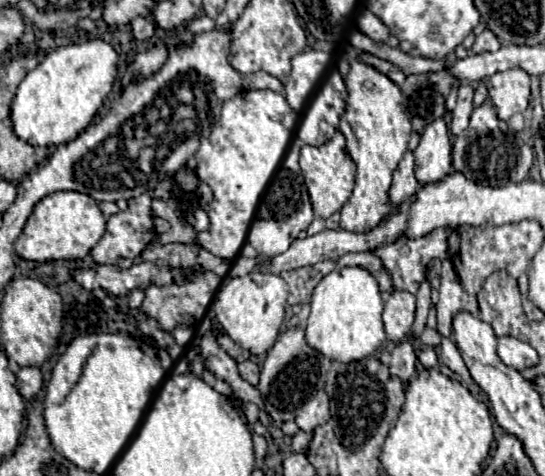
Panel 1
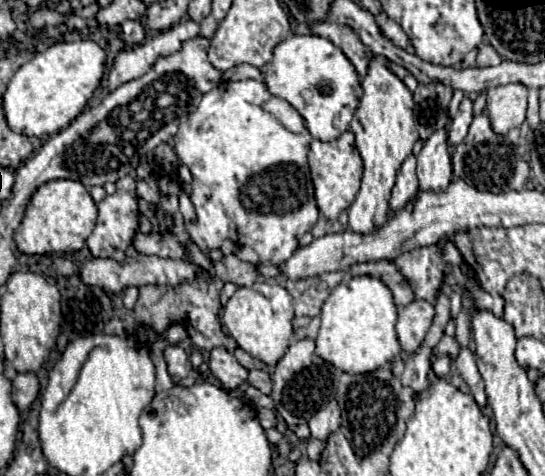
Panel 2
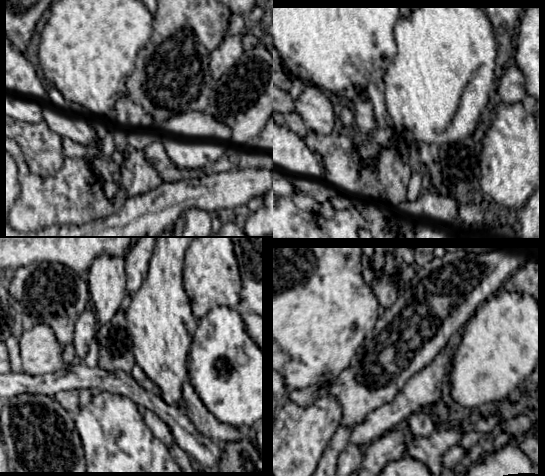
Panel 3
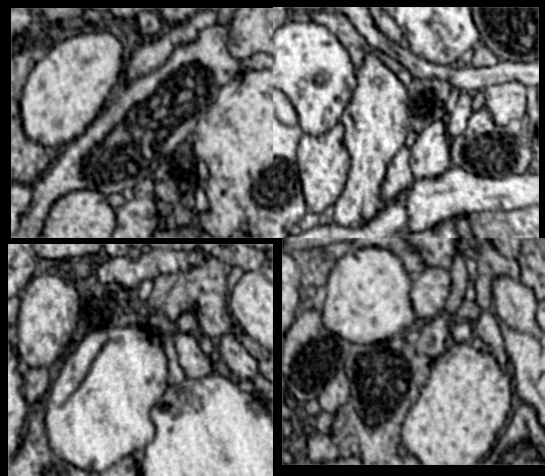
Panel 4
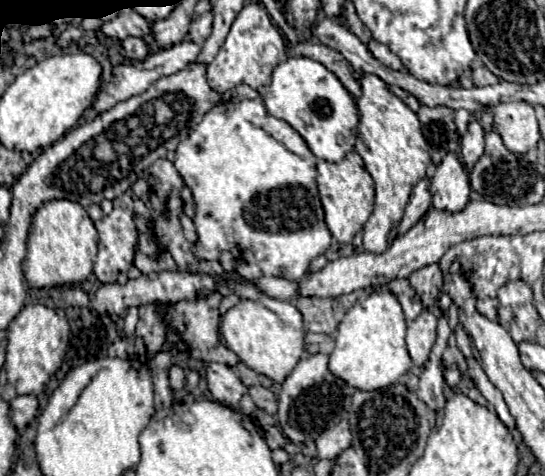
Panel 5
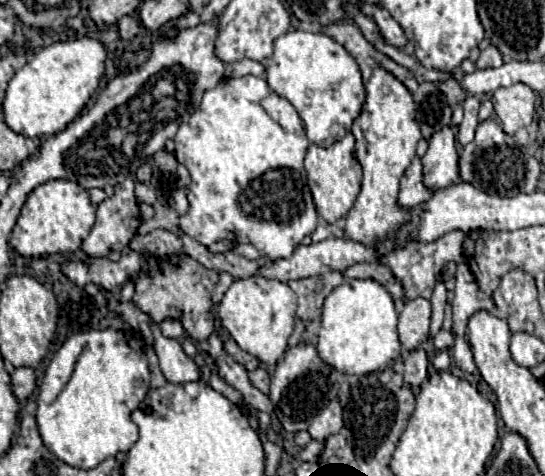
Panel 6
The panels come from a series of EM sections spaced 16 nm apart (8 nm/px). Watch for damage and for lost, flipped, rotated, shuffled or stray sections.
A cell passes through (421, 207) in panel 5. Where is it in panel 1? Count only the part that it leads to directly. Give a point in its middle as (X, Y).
(405, 187)

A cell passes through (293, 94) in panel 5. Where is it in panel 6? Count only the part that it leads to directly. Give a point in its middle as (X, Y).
(321, 78)

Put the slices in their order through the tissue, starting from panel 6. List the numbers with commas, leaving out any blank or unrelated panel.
6, 1, 4, 2, 3, 5

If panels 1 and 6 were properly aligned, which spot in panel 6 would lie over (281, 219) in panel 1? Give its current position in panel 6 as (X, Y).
(283, 221)

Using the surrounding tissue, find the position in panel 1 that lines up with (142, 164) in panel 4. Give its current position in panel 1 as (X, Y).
(139, 178)

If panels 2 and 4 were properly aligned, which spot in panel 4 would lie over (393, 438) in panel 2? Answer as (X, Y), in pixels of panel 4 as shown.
(405, 405)

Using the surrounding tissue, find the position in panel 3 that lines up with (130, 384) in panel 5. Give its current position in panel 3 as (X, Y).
(409, 111)

